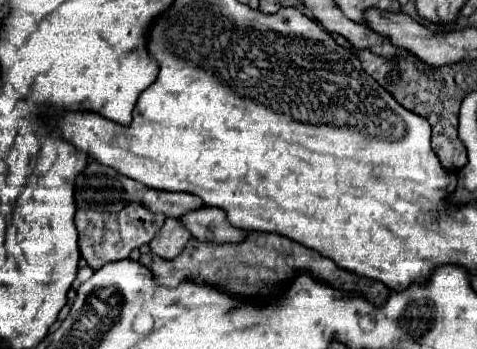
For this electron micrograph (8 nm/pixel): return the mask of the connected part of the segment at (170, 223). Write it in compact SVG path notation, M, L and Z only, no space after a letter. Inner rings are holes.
M166 218L156 238L152 238L150 248L152 248L152 254L172 260L184 250L188 240L190 240L190 232L184 228L184 224L178 218Z

